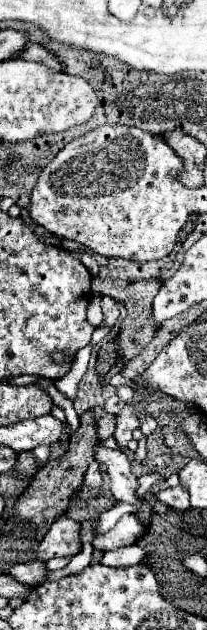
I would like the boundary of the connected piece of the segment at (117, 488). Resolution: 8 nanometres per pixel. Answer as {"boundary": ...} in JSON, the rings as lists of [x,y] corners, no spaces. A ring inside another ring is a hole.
{"boundary":[[[97,447],[95,453],[99,463],[107,465],[107,473],[111,477],[111,493],[117,501],[125,501],[131,505],[143,505],[143,499],[137,495],[139,489],[139,481],[137,477],[131,473],[131,463],[127,459],[127,455],[121,449],[107,449],[107,447]]]}

